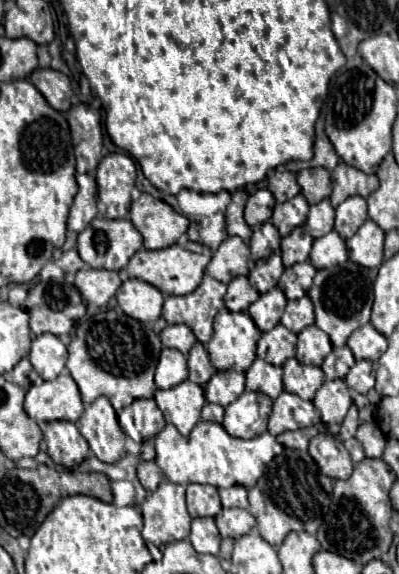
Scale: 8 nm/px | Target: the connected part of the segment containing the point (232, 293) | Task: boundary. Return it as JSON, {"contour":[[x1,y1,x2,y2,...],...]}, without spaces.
{"contour":[[237,276,229,282,227,294,225,294,225,306,231,312,245,312,253,300,259,298,259,292,249,284,245,276]]}

